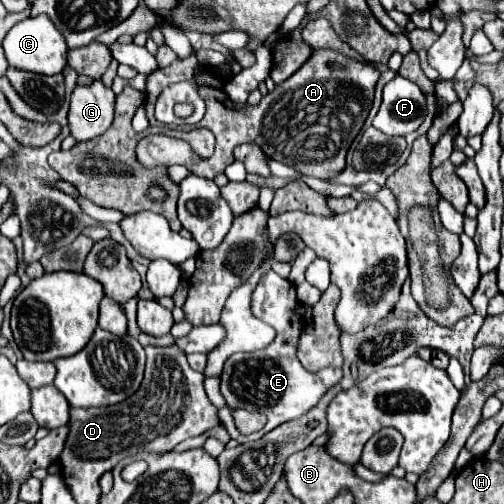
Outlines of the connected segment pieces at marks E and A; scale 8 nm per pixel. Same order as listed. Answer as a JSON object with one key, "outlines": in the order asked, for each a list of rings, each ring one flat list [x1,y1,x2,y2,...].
{"outlines":[[[269,271,261,277,259,285,253,291,251,311,257,319,271,325,277,331,277,337,263,351,237,353,237,355,231,355,229,361,225,361,225,367,221,373,221,395,227,401,225,409,231,411,233,407,245,407,247,411,261,411,269,419,269,423,263,427,263,431,257,431,249,437,243,437,237,431,235,423,221,423,221,427,225,427,229,431,231,439,237,439,241,445,247,441,261,439,265,433,273,431,281,423,303,417,313,405,317,405,321,395,325,395,325,391,331,385,335,385,343,376,340,368,325,368,319,373,311,373,295,357,297,339,303,329,303,319,297,313,293,313,293,307,299,303,293,291,295,291,293,283,279,277,273,271]],[[313,49,311,57,273,93,265,95,259,105,251,107,247,103,229,103,229,97,223,89,203,87,201,97,207,103,207,113,195,127,207,127,217,143,211,159,201,159,193,155,191,147,167,135,147,135,136,146,136,155,145,167,171,167,185,165,191,173,213,179,223,173,229,163,233,163,233,147,239,143,257,143,265,155,271,159,291,165,293,169,313,175,319,179,333,179,345,169,347,151,351,141,359,135,375,95,375,85,379,71,373,65,359,61,341,61,349,63,349,71,329,71,329,59,337,59,335,49]]]}

